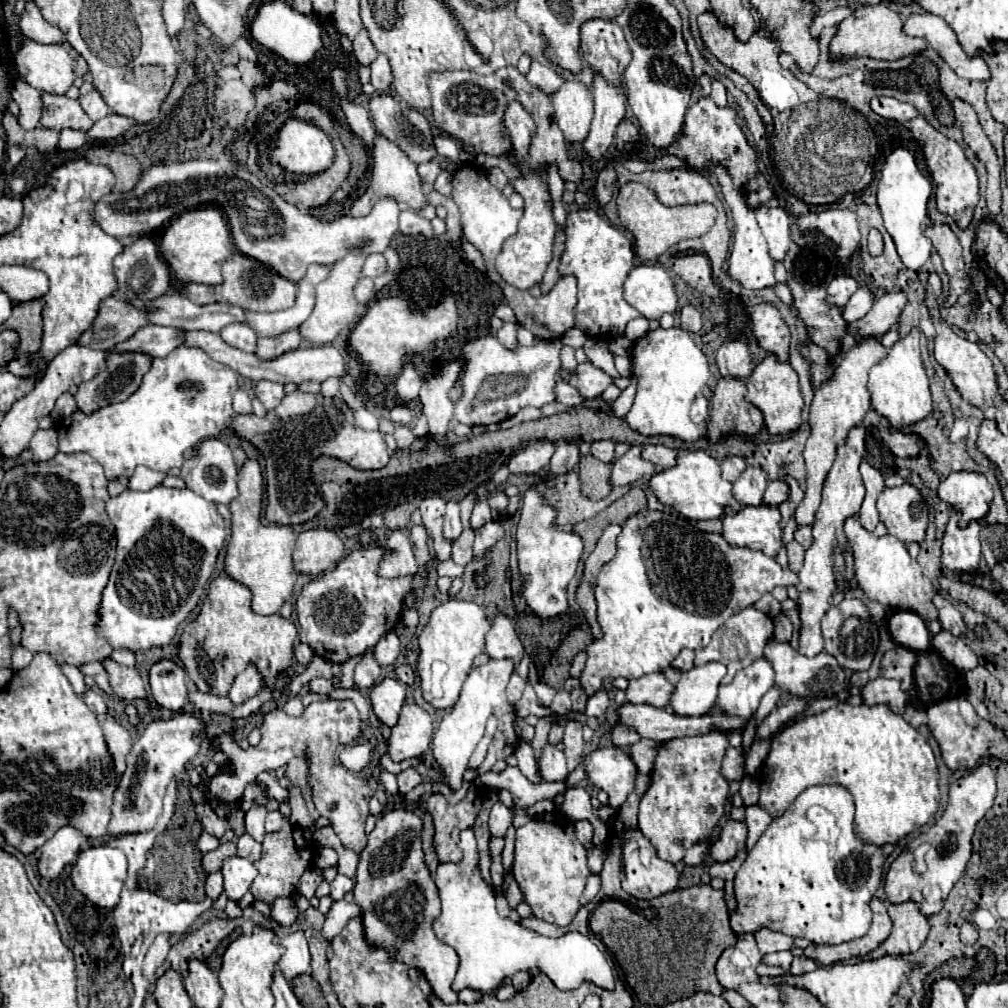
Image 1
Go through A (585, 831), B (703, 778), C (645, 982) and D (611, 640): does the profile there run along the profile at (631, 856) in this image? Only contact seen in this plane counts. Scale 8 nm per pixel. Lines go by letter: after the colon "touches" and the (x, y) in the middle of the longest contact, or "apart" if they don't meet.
A: apart
B: touches (653, 847)
C: touches (657, 896)
D: apart

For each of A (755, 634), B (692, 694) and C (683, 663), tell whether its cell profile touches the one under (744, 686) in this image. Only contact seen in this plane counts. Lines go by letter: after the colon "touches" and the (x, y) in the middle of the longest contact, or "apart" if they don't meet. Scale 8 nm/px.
A: touches (739, 669)
B: touches (717, 693)
C: apart

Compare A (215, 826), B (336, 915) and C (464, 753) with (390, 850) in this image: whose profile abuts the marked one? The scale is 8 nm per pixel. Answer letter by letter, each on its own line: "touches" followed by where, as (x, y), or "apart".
A: apart
B: touches (356, 904)
C: apart

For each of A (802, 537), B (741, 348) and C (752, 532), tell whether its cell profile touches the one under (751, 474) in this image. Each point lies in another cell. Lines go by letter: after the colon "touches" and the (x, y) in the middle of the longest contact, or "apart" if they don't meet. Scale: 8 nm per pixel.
A: apart
B: apart
C: touches (752, 506)

